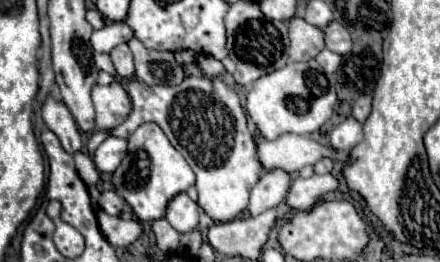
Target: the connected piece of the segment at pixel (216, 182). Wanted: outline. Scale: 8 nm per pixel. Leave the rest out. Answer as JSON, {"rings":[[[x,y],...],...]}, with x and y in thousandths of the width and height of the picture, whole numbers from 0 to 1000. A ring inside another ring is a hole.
{"rings":[[[425,294],[407,332],[330,324],[311,302],[289,309],[289,355],[302,385],[298,439],[243,508],[211,508],[198,538],[198,576],[211,599],[216,569],[248,523],[293,523],[320,469],[357,469],[389,553],[425,607],[448,668],[443,714],[452,729],[452,782],[484,844],[525,844],[566,775],[566,737],[593,676],[598,630],[584,615],[584,561],[561,485],[557,424],[543,393],[543,363],[507,302],[484,294]],[[402,363],[416,363],[416,424],[402,431]]]}

